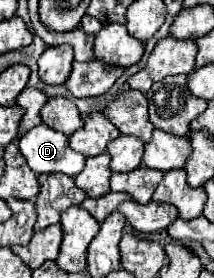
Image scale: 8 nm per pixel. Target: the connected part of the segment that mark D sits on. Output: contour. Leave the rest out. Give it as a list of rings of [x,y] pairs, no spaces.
[[[47,125],[33,127],[19,139],[19,151],[35,175],[65,173],[79,175],[85,167],[85,157],[69,147],[67,137]]]

